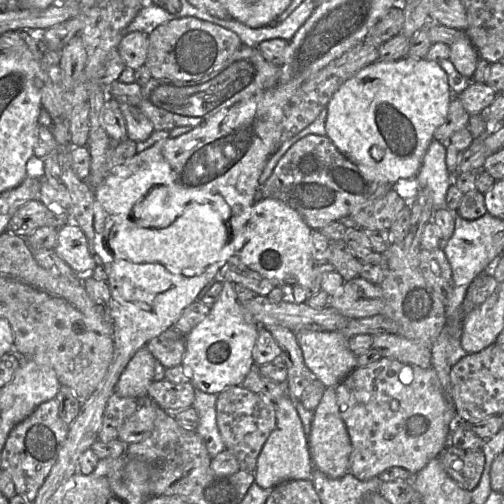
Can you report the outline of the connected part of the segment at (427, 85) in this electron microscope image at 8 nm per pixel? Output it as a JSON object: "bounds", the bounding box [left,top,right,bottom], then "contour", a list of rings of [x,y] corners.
{"bounds":[326,57,451,187],"contour":[[[409,57],[391,62],[377,60],[334,93],[326,106],[326,136],[366,175],[393,187],[401,179],[417,176],[436,129],[446,121],[451,97],[447,74],[438,62]]]}

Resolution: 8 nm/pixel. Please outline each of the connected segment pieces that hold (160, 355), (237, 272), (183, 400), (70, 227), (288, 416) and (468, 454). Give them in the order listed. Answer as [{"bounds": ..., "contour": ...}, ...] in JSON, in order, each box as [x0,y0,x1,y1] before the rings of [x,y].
[{"bounds":[147,328,186,369],"contour":[[[170,328],[152,339],[147,347],[166,369],[172,368],[182,364],[186,351],[186,335]]]},{"bounds":[219,254,276,295],"contour":[[[237,254],[229,257],[227,262],[220,268],[219,274],[224,280],[242,284],[258,295],[267,295],[276,287],[274,282],[244,265]]]},{"bounds":[148,380,195,413],"contour":[[[161,380],[151,383],[148,396],[165,411],[177,413],[192,407],[195,392],[191,382],[175,384]]]},{"bounds":[54,222,97,275],"contour":[[[73,222],[59,229],[54,250],[78,275],[92,275],[97,267],[85,233]]]},{"bounds":[254,397,311,488],"contour":[[[282,397],[275,403],[276,425],[265,442],[254,472],[255,482],[262,488],[274,488],[289,480],[311,479],[311,455],[304,428],[290,397]]]},{"bounds":[439,446,485,491],"contour":[[[447,446],[439,455],[446,473],[465,490],[473,491],[478,485],[485,465],[485,455],[480,450],[463,450]]]}]

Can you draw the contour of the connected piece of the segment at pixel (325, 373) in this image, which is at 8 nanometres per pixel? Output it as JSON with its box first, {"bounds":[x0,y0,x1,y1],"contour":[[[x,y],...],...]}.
{"bounds":[294,330,357,387],"contour":[[[299,330],[294,333],[305,364],[326,387],[336,387],[357,367],[357,356],[350,350],[349,338],[342,332]]]}

